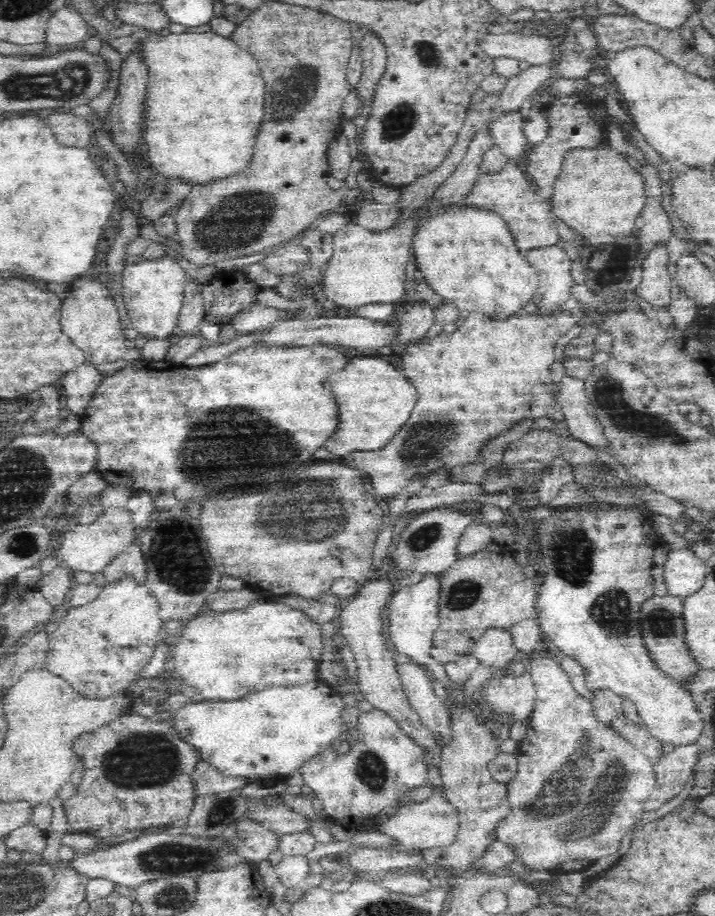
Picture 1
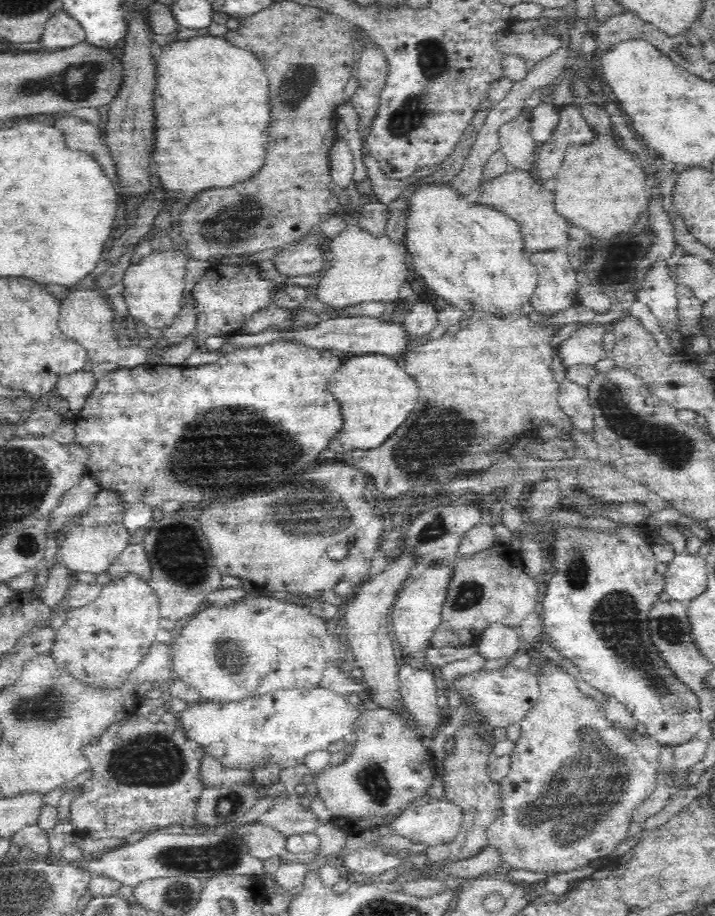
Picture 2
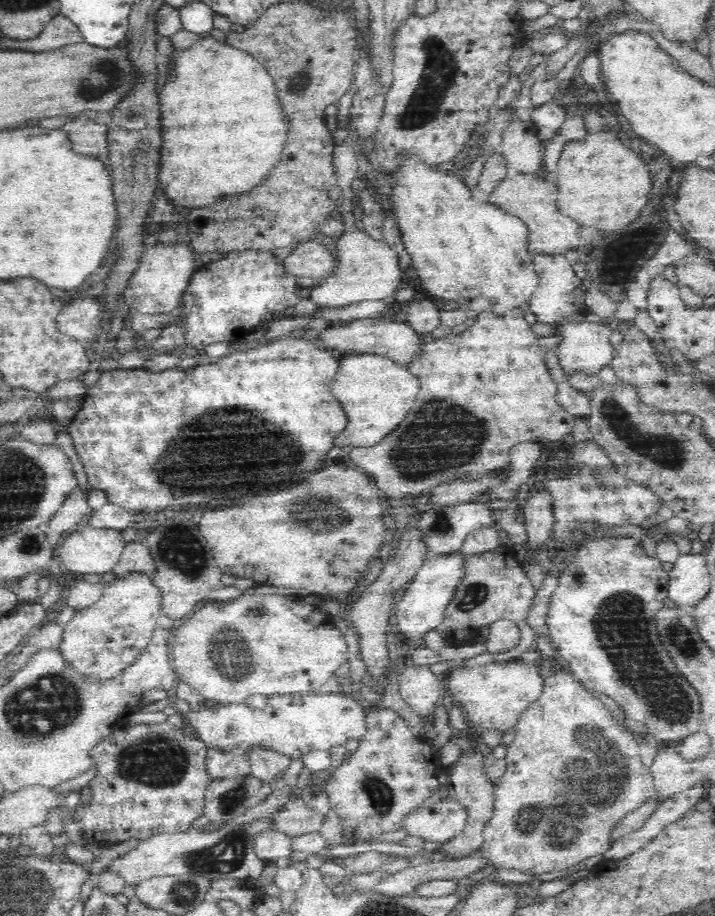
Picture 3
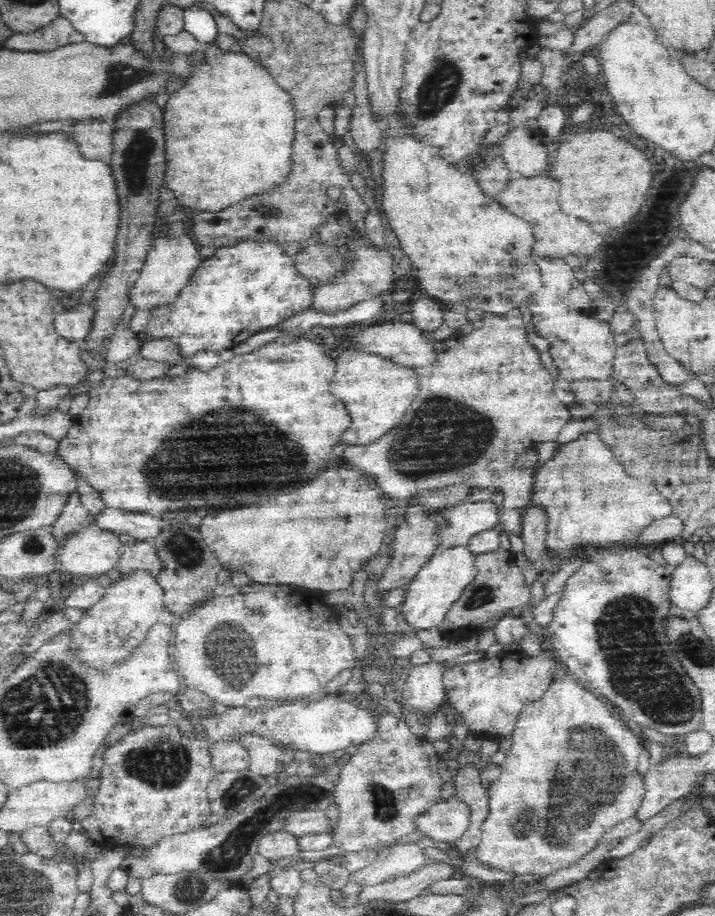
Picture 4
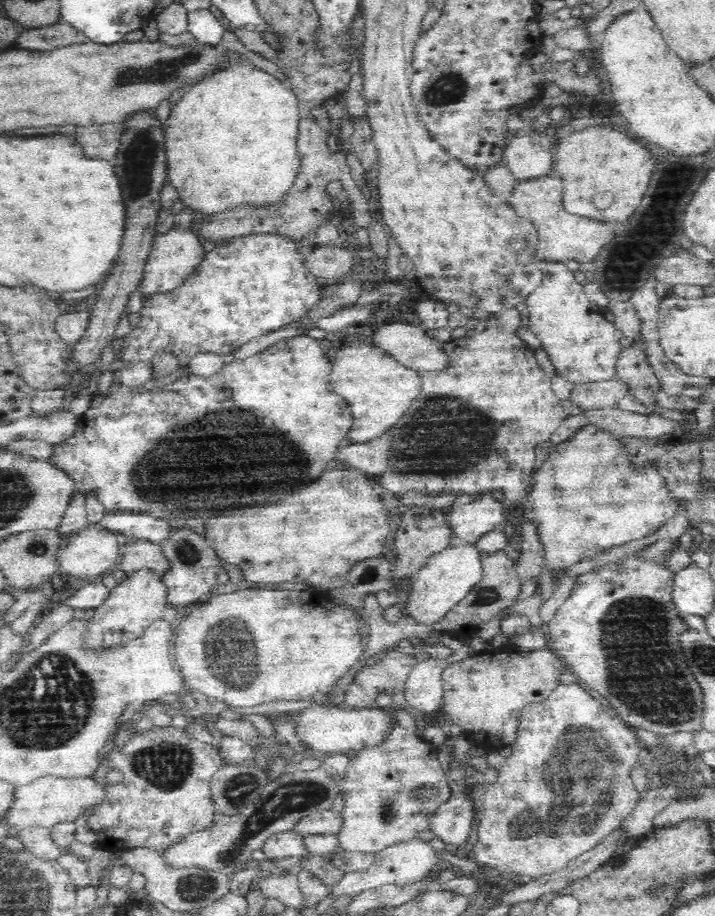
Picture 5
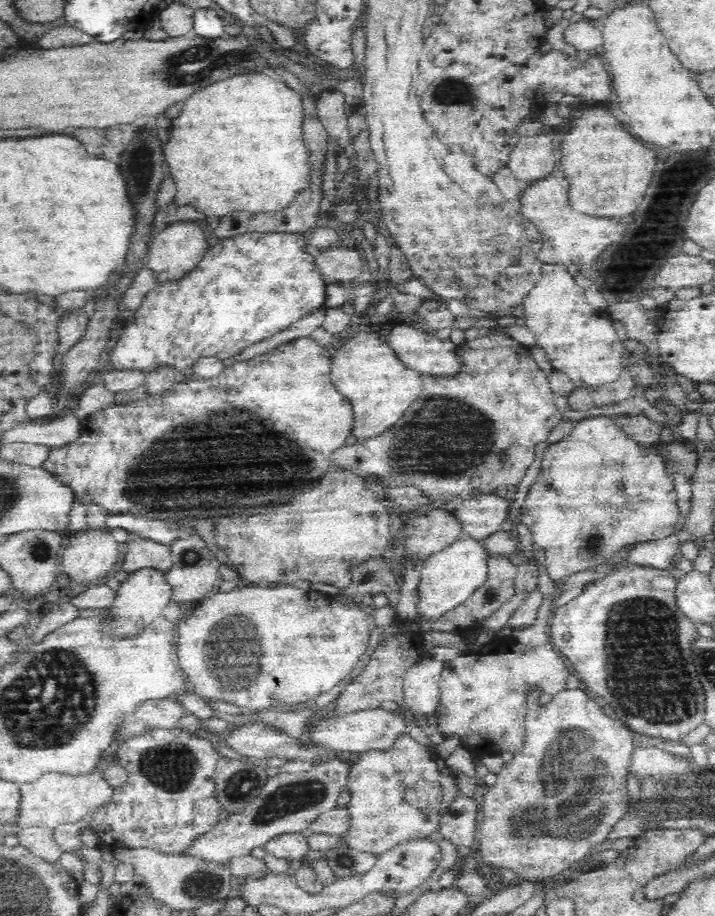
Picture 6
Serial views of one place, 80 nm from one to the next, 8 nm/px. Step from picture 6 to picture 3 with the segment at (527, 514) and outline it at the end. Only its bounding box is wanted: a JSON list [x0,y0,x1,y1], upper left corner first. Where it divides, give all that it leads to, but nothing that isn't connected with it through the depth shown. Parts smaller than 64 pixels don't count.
[538,442,662,542]

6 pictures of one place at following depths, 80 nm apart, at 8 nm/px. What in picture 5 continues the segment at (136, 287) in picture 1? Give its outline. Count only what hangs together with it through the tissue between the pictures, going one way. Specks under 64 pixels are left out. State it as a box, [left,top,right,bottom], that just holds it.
[139,229,204,302]

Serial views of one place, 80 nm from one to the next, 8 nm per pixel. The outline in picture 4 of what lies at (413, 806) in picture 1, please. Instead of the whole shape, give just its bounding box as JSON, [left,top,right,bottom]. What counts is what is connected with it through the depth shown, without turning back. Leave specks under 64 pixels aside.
[414,795,469,844]

